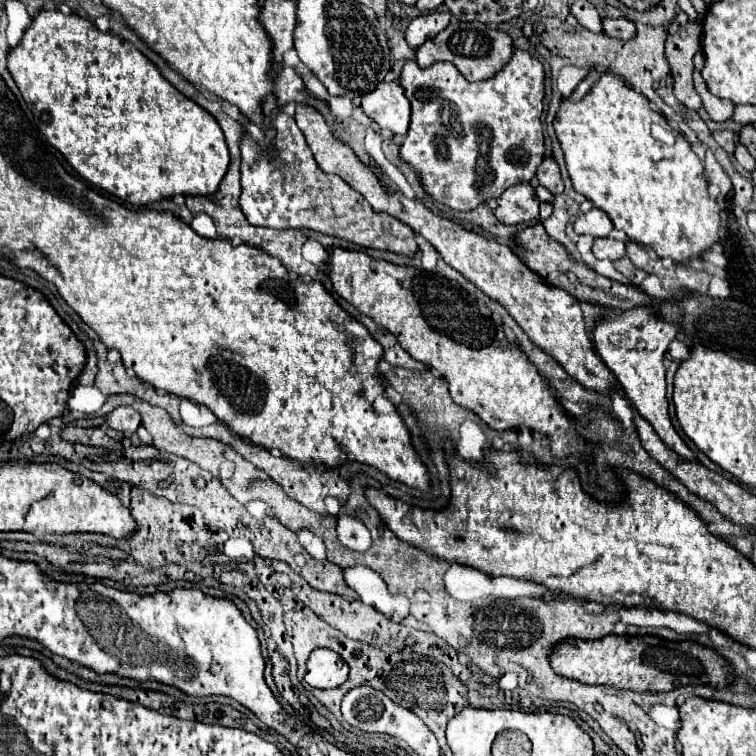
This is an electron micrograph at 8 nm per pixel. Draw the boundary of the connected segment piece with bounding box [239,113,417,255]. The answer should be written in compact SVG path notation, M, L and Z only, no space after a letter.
M277 113L273 127L277 129L277 139L273 143L277 157L265 151L251 135L241 139L243 193L239 205L251 225L273 229L313 229L347 239L361 247L389 249L401 255L413 255L417 251L417 241L409 225L389 213L375 211L367 199L351 189L339 175L327 175L317 167L313 153L293 117L287 113Z

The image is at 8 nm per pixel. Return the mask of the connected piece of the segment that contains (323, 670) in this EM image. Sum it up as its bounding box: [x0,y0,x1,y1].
[305,649,349,689]

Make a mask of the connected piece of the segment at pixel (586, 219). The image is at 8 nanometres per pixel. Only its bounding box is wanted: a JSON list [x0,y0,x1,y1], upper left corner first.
[575,207,613,237]

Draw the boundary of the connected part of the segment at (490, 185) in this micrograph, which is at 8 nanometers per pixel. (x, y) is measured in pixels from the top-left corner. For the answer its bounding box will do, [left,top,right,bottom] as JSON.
[399,49,545,211]

